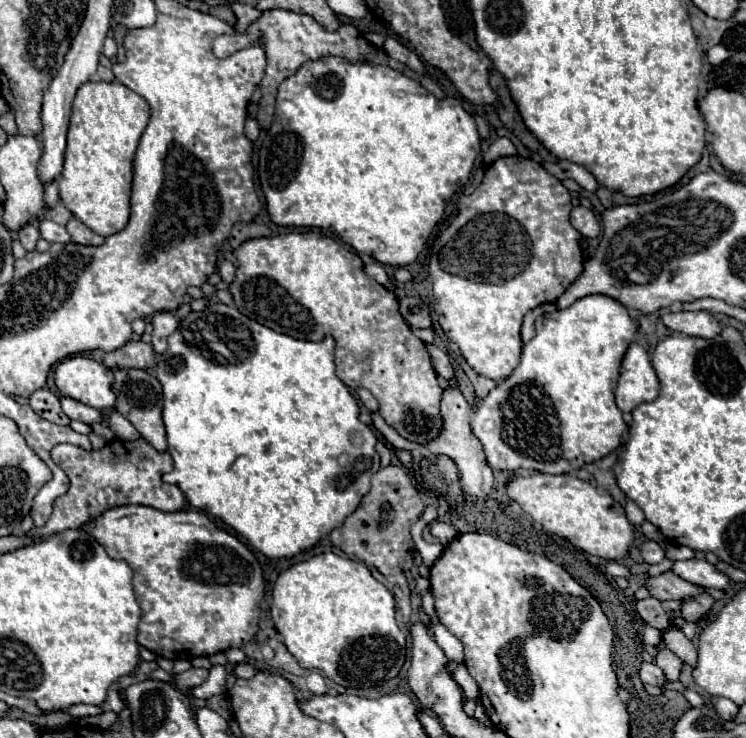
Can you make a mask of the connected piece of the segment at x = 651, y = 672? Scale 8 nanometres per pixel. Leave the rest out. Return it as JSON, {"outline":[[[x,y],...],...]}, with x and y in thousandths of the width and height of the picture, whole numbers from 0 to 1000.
{"outline":[[[863,897],[861,905],[858,905],[858,921],[863,927],[882,927],[882,930],[887,930],[890,927],[890,913],[887,913],[887,908],[879,900]]]}

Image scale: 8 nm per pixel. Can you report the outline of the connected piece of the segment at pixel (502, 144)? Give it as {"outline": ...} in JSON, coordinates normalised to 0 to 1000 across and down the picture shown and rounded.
{"outline":[[[665,187],[660,192],[660,198],[654,201],[654,206],[649,209],[649,220],[660,222],[662,217],[668,217],[673,211],[689,211],[689,209],[692,209],[692,201],[681,187]]]}

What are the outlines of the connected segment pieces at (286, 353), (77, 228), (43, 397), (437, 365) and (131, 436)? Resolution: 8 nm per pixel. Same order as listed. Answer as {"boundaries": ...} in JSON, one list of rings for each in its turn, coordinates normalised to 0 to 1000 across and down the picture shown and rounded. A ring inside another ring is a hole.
{"boundaries":[[[[282,409],[282,415],[271,423],[255,423],[239,442],[239,447],[225,461],[225,474],[212,482],[209,491],[209,512],[217,520],[217,569],[225,591],[225,615],[233,623],[233,637],[220,642],[220,653],[233,653],[247,667],[255,686],[271,691],[273,696],[292,702],[298,710],[311,715],[319,726],[324,726],[340,745],[351,748],[359,756],[391,756],[410,743],[426,737],[437,724],[448,715],[456,715],[461,705],[480,688],[485,672],[496,664],[496,648],[509,637],[509,621],[501,610],[504,591],[501,585],[480,569],[480,545],[466,531],[466,526],[448,507],[448,458],[440,455],[432,463],[410,463],[394,461],[389,455],[373,453],[332,428],[322,425],[316,417],[308,417],[298,409]]],[[[97,295],[91,304],[88,304],[88,312],[91,317],[97,320],[97,328],[102,331],[115,331],[115,333],[134,333],[139,328],[137,320],[126,317],[121,309],[115,309],[105,295]]],[[[56,526],[56,528],[48,528],[43,537],[40,537],[40,550],[48,561],[54,561],[56,566],[72,572],[72,575],[91,575],[94,566],[83,558],[80,547],[78,547],[78,537],[70,534],[64,526]]],[[[571,466],[571,474],[574,474],[576,485],[579,485],[582,501],[584,501],[590,509],[595,509],[598,515],[606,515],[609,501],[606,501],[606,493],[603,493],[603,488],[601,488],[601,480],[598,480],[595,474],[590,474],[587,469],[582,469],[582,466]]],[[[150,556],[150,558],[145,561],[145,580],[147,580],[161,596],[182,596],[182,593],[185,593],[182,580],[180,580],[158,556]]]]}

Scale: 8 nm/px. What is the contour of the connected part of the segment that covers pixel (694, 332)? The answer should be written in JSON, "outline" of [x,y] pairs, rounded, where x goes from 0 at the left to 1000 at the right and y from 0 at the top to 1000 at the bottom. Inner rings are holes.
{"outline":[[[895,423],[887,428],[893,444],[936,458],[954,458],[965,453],[968,442],[952,423]]]}

